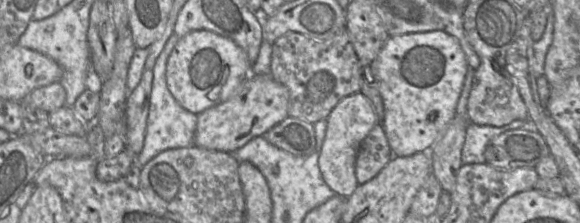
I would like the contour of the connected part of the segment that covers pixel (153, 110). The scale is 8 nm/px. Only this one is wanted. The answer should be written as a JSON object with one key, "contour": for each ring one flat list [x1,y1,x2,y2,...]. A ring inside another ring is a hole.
{"contour":[[175,33,171,34,153,67,153,79,144,145,141,152,134,160,134,165,140,168,140,170,146,163,165,150,185,148,194,145,198,115,180,106,171,95,166,84,167,60,178,39,179,37]]}

